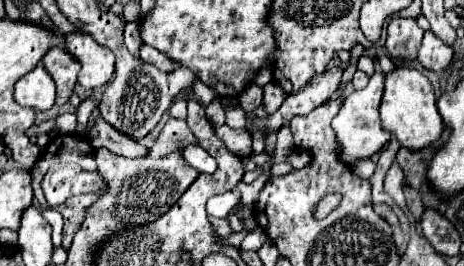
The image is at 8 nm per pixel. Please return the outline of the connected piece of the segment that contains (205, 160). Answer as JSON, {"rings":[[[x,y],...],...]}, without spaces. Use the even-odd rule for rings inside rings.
{"rings":[[[189,144],[185,150],[183,150],[183,158],[189,166],[193,166],[195,170],[199,172],[215,172],[215,160],[197,144]]]}

